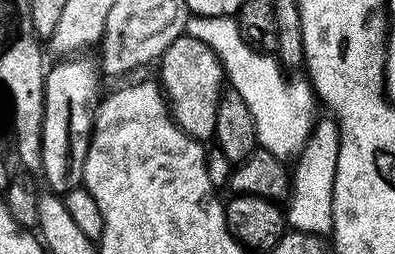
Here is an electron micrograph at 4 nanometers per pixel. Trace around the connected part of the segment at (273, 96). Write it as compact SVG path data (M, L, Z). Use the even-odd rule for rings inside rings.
M191 16L187 21L186 35L205 42L222 61L224 75L232 91L239 93L245 106L249 107L260 147L279 159L289 160L302 150L307 141L295 168L293 164L293 195L286 205L285 215L294 231L326 237L333 226L333 182L337 174L339 125L334 119L326 118L317 121L312 130L314 104L317 102L310 81L301 76L288 81L274 55L256 51L241 38L239 24L234 17Z

